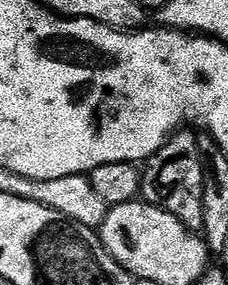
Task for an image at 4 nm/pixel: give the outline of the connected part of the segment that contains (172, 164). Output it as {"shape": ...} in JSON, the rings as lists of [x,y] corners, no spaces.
{"shape":[[[177,131],[158,152],[149,157],[142,169],[142,197],[150,205],[164,209],[188,229],[204,227],[204,154],[200,151],[197,134]]]}

